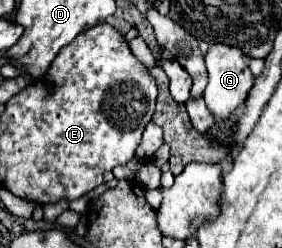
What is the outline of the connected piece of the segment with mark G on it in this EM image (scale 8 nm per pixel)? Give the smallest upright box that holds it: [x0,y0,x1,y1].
[203,42,255,120]

